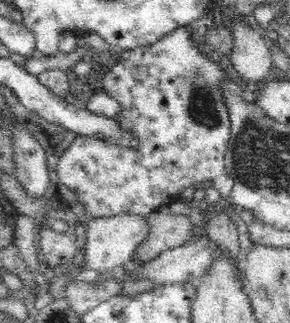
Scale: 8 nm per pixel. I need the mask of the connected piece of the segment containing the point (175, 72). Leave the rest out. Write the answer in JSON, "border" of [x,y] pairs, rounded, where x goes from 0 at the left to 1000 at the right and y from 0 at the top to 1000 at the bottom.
{"border":[[[648,80],[614,84],[528,139],[403,155],[397,180],[366,204],[369,220],[352,226],[334,276],[414,319],[424,347],[390,365],[431,412],[466,418],[479,440],[448,458],[324,421],[262,415],[197,502],[207,570],[255,594],[269,625],[324,675],[434,659],[507,669],[621,622],[628,591],[655,573],[717,557],[734,563],[762,610],[793,613],[807,557],[783,539],[776,480],[797,421],[797,375],[759,272],[783,232],[748,192],[690,164]]]}

